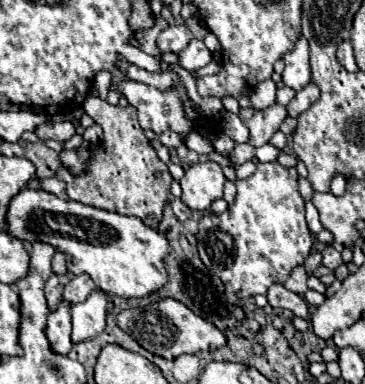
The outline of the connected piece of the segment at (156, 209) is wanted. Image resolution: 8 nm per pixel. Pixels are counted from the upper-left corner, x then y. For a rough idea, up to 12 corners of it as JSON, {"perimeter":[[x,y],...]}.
{"perimeter":[[88,96],[104,136],[70,200],[158,228],[172,176],[136,108]]}

